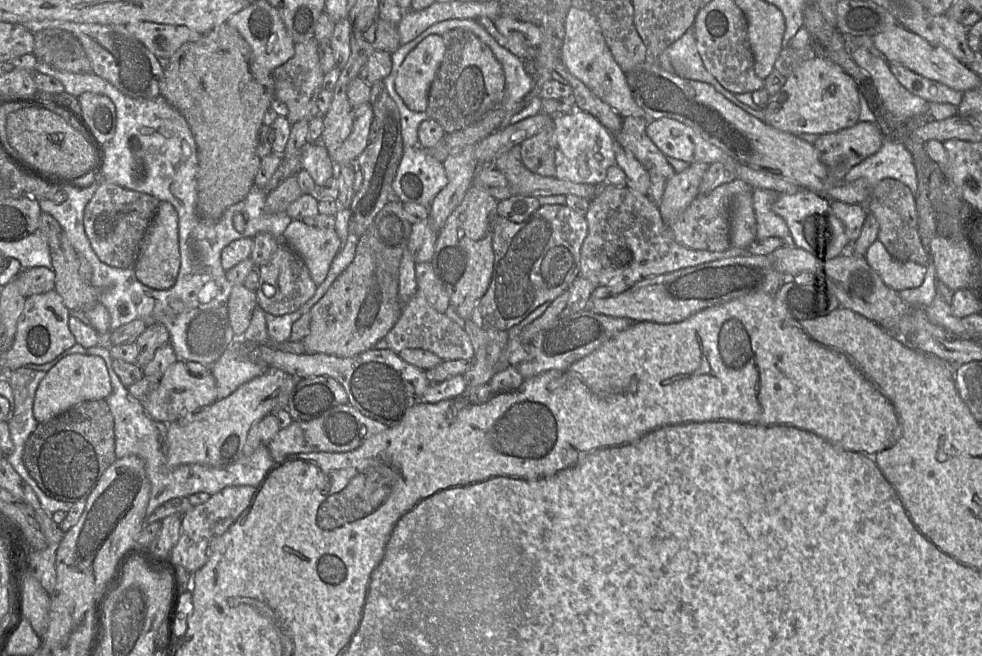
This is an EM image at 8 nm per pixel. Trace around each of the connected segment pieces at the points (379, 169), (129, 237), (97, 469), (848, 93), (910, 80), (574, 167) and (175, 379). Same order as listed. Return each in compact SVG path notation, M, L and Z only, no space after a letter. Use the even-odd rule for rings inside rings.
M378 81L371 85L369 101L374 119L379 123L379 134L376 140L369 143L356 160L356 168L363 174L363 185L356 192L351 204L351 217L349 234L361 237L369 229L377 214L392 200L392 183L404 153L400 114L396 103L388 94L384 81Z
M101 181L84 210L84 228L100 261L116 268L133 268L143 236L156 215L160 200L139 191Z
M106 399L83 401L47 422L38 423L23 450L23 463L44 494L54 500L73 504L78 501L85 501L86 504L100 477L116 459L114 418Z
M814 57L800 64L762 108L764 122L793 134L822 135L850 128L859 122L860 90L854 78L833 62Z
M888 62L888 65L903 87L928 103L950 103L956 107L960 104L962 92L915 73L898 62Z
M574 110L554 117L556 178L574 183L599 185L606 183L607 169L616 165L615 135L593 115Z
M178 359L168 367L162 375L158 387L148 395L142 406L154 419L169 424L216 400L218 400L217 385L214 376L211 373L194 375L187 368L185 361Z

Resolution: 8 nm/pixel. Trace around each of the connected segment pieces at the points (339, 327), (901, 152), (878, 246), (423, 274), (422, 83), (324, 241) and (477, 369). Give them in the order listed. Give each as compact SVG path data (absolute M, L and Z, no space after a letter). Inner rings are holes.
M359 240L356 246L356 255L352 263L335 279L335 281L331 284L327 292L322 296L322 298L315 303L310 309L311 322L310 322L310 330L308 335L303 338L305 350L307 354L313 353L324 353L328 355L334 355L337 357L352 357L356 356L362 352L365 352L369 349L374 348L376 343L385 338L388 332L392 329L392 327L396 324L400 315L402 313L403 305L399 302L399 300L391 300L387 294L385 294L381 288L379 279L378 279L378 261L375 253L364 241Z
M884 139L881 148L873 155L852 167L844 177L845 182L865 178L872 187L884 178L893 178L909 187L917 196L918 178L913 156L907 148L890 139Z
M878 239L868 248L865 257L883 282L897 292L917 288L924 281L926 266L895 259Z
M431 262L416 264L417 294L423 296L426 301L439 313L445 313L450 305L450 298L437 279Z
M430 35L408 53L395 79L397 93L414 112L426 112L430 86L442 63L445 43L441 35Z
M293 220L280 240L304 260L312 280L318 286L327 277L342 242L335 230L323 230Z
M471 318L465 320L465 331L474 349L474 357L469 360L470 367L463 375L467 385L463 395L468 398L470 388L488 383L495 371L500 369L500 354L509 336L506 330L479 327Z

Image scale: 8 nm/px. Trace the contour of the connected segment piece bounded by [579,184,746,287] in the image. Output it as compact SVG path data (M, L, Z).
M605 184L599 193L590 199L585 214L588 233L581 247L580 274L597 287L614 281L624 281L629 287L633 284L654 276L671 273L687 267L712 262L719 259L742 256L746 249L731 246L724 251L694 250L679 244L674 237L670 224L660 213L659 207L646 195L628 187Z

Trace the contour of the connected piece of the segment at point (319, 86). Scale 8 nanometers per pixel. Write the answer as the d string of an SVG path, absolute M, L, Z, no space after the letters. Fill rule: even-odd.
M315 38L295 43L295 55L273 71L275 80L275 98L288 107L288 119L291 125L301 120L311 120L319 115L318 96L323 89L324 72L320 67L318 42Z

